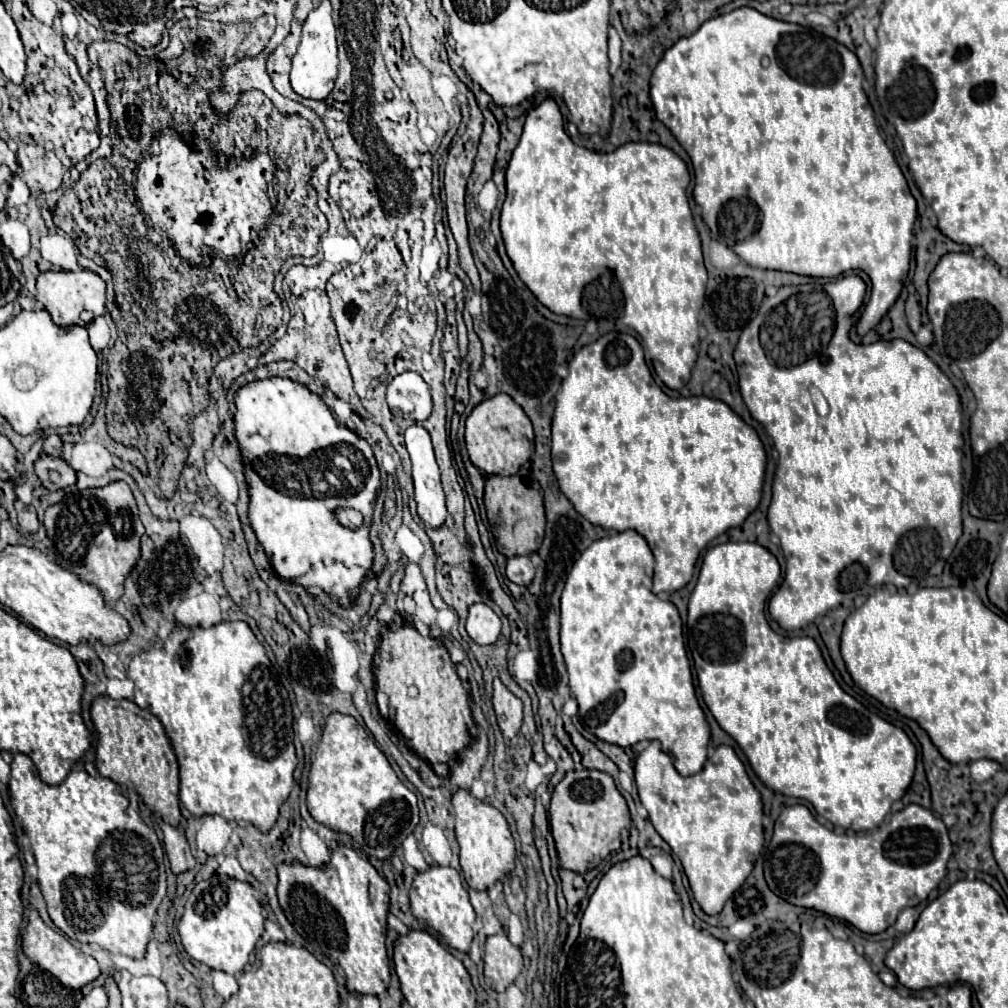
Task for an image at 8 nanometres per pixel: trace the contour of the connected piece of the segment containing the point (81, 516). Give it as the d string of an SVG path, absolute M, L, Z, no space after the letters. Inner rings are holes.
M113 481L105 487L69 493L59 503L47 507L43 525L53 543L53 561L75 573L83 583L95 585L105 603L113 605L123 595L123 581L139 559L139 539L145 533L129 485Z

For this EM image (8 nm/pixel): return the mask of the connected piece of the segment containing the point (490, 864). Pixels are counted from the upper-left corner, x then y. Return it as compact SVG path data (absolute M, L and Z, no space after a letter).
M459 789L453 799L455 835L461 847L461 867L465 881L475 891L487 891L493 883L501 881L515 869L515 841L501 811L491 803L475 799L469 791Z

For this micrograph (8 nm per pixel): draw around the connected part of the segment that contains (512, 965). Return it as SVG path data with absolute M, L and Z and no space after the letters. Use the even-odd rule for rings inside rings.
M503 933L487 937L483 963L485 963L483 967L485 981L497 993L505 993L507 985L511 985L523 969L521 951Z

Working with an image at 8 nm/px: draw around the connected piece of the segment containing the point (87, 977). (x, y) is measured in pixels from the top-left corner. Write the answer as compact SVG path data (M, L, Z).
M31 911L29 915L29 921L27 921L27 931L23 935L23 951L29 955L29 959L39 965L41 969L49 971L51 975L55 975L65 987L71 987L71 989L81 989L85 987L87 983L95 981L99 975L101 975L101 969L99 969L99 963L91 957L91 955L85 955L81 953L77 947L73 947L61 933L57 933L55 929L47 927L39 913L37 911Z

